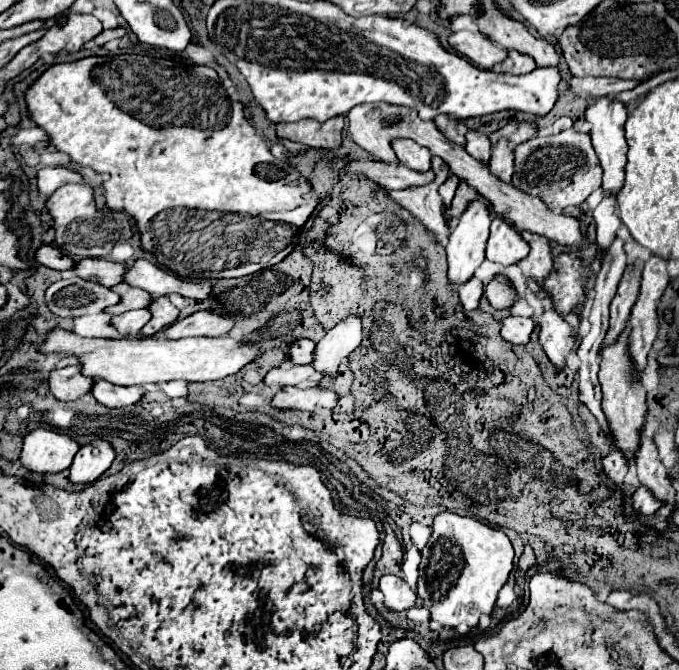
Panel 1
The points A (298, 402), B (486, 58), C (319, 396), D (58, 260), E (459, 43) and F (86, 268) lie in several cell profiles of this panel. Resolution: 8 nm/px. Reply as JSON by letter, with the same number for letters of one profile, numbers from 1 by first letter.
{"A":1,"B":2,"C":1,"D":3,"E":2,"F":4}

